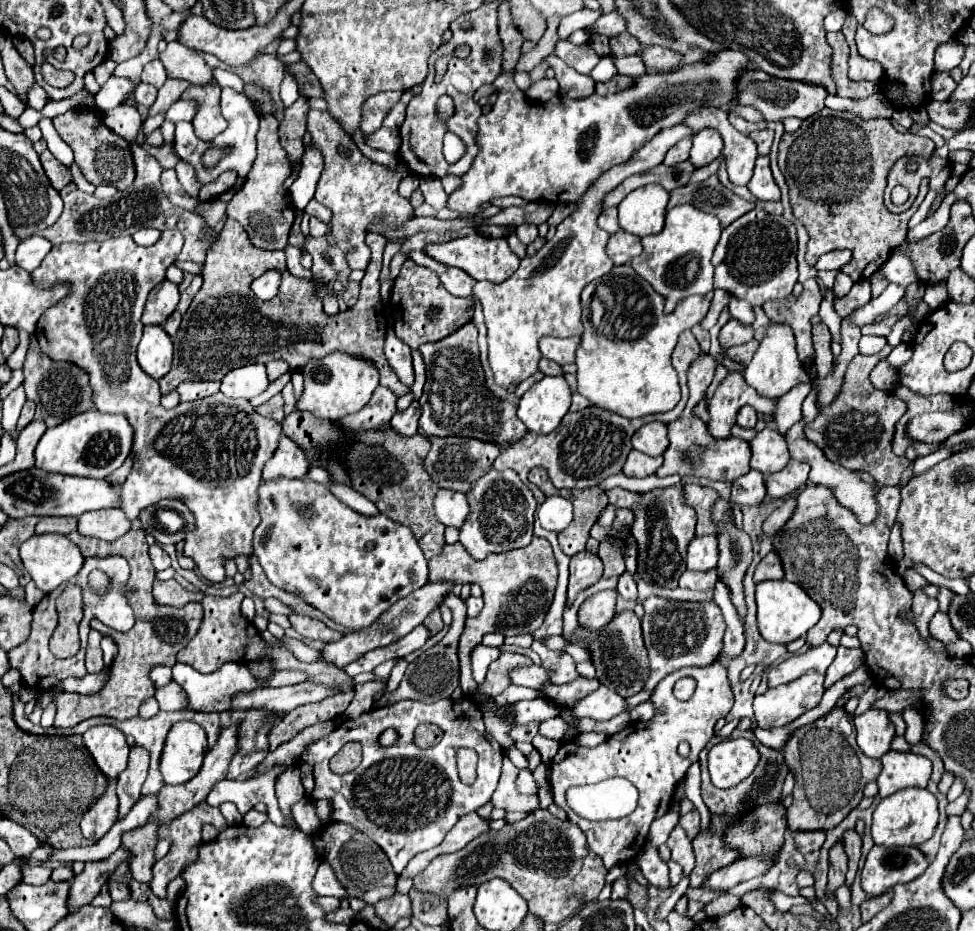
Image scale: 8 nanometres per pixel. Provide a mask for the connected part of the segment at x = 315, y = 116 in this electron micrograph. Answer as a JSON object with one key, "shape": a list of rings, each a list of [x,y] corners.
{"shape":[[[310,110],[306,130],[312,136],[312,144],[324,154],[324,170],[316,184],[314,198],[328,206],[334,212],[332,218],[332,236],[338,248],[344,250],[350,268],[366,270],[371,260],[371,250],[364,244],[366,226],[378,220],[378,214],[386,214],[384,220],[390,222],[404,222],[412,218],[412,204],[410,200],[398,194],[398,184],[410,172],[406,166],[398,166],[398,172],[390,172],[386,166],[380,166],[366,158],[352,138],[342,130],[342,126],[326,112],[326,110]]]}

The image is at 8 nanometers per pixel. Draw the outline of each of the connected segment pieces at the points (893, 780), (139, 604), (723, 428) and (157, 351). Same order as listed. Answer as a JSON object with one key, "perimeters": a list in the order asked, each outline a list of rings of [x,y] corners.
{"perimeters":[[[[886,752],[882,756],[882,772],[878,776],[880,796],[890,796],[902,788],[926,788],[932,774],[932,762],[914,752]]],[[[130,530],[116,542],[104,542],[98,538],[88,538],[78,532],[72,532],[68,536],[84,556],[124,556],[130,564],[130,580],[126,584],[126,598],[134,606],[136,624],[128,632],[112,630],[98,620],[92,620],[92,628],[102,632],[104,636],[114,638],[118,644],[118,656],[114,659],[109,669],[109,679],[106,686],[94,694],[94,696],[82,696],[82,694],[52,694],[42,692],[42,696],[36,700],[40,708],[46,708],[48,704],[56,706],[56,728],[72,728],[80,724],[82,720],[88,720],[92,716],[110,716],[116,720],[128,720],[138,716],[140,704],[154,694],[154,684],[148,678],[148,672],[158,666],[174,666],[176,654],[196,636],[200,624],[202,624],[202,606],[198,602],[190,602],[184,608],[170,608],[170,606],[156,606],[152,600],[152,582],[154,582],[154,566],[148,556],[148,542],[142,530]]],[[[730,372],[726,380],[718,386],[712,402],[710,402],[710,422],[708,422],[708,434],[716,440],[730,438],[730,430],[736,422],[736,414],[744,404],[752,404],[758,412],[772,414],[776,410],[776,402],[762,398],[752,390],[742,374]]],[[[146,326],[144,336],[138,344],[138,364],[154,380],[160,380],[170,372],[172,364],[172,340],[162,326]]]]}

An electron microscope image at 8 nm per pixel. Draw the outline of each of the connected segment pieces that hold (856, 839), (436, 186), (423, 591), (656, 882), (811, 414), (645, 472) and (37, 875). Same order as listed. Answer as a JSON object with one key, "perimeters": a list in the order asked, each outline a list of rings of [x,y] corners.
{"perimeters":[[[[849,830],[844,833],[843,845],[848,856],[848,872],[846,872],[846,884],[850,886],[854,880],[854,874],[858,872],[858,861],[861,858],[861,837],[854,831]]],[[[420,178],[420,190],[422,190],[426,202],[428,202],[432,208],[440,210],[440,208],[446,206],[448,196],[446,196],[444,188],[440,186],[440,180],[438,180],[438,178]]],[[[428,582],[428,584],[422,586],[420,590],[412,592],[410,596],[406,596],[406,598],[402,598],[400,602],[396,602],[394,606],[390,606],[370,628],[360,630],[360,634],[358,634],[358,632],[354,632],[354,634],[344,634],[344,638],[340,638],[340,640],[336,640],[336,642],[330,642],[330,644],[322,650],[326,662],[332,664],[332,666],[336,666],[336,668],[344,668],[344,666],[348,666],[350,662],[354,662],[354,660],[358,660],[360,656],[364,656],[366,652],[370,652],[370,650],[374,650],[374,648],[380,648],[380,646],[394,644],[396,640],[404,638],[408,632],[412,632],[416,626],[420,626],[420,624],[424,622],[424,618],[426,618],[432,610],[436,610],[436,608],[442,604],[444,594],[450,594],[450,592],[452,592],[452,586],[454,586],[452,582]]],[[[644,846],[636,858],[636,864],[642,870],[642,874],[650,886],[656,886],[658,890],[670,890],[668,866],[666,866],[666,862],[662,862],[662,858],[658,856],[658,850],[654,846]]],[[[813,385],[813,388],[807,398],[804,400],[802,405],[802,415],[805,423],[810,423],[818,415],[817,407],[817,396],[816,396],[816,387]]],[[[632,450],[628,454],[628,460],[622,468],[622,472],[626,476],[632,476],[632,478],[644,478],[644,476],[650,476],[658,470],[658,466],[662,464],[662,458],[652,458],[652,456],[646,456],[646,454],[640,454],[636,450]]],[[[26,862],[20,864],[20,870],[22,870],[22,882],[26,884],[44,884],[52,874],[48,866],[46,866],[46,876],[44,876],[44,866],[28,866]]]]}

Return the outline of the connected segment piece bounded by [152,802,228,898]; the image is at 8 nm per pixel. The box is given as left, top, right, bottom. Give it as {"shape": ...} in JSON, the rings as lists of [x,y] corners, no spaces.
{"shape":[[[208,802],[196,804],[196,808],[192,808],[192,810],[184,812],[184,814],[180,814],[180,816],[176,816],[172,822],[166,822],[166,824],[162,826],[162,838],[170,838],[170,840],[172,840],[172,848],[170,848],[170,852],[168,852],[162,860],[158,860],[156,866],[154,866],[152,890],[154,890],[154,894],[156,894],[158,898],[166,898],[166,886],[170,884],[170,880],[174,880],[174,878],[180,874],[180,870],[182,870],[190,860],[196,858],[196,846],[200,844],[200,830],[202,830],[204,824],[212,824],[216,830],[224,830],[224,828],[228,826],[226,820],[224,820],[224,816],[222,816],[222,812],[220,812],[218,808],[214,808],[214,806],[210,806]]]}

